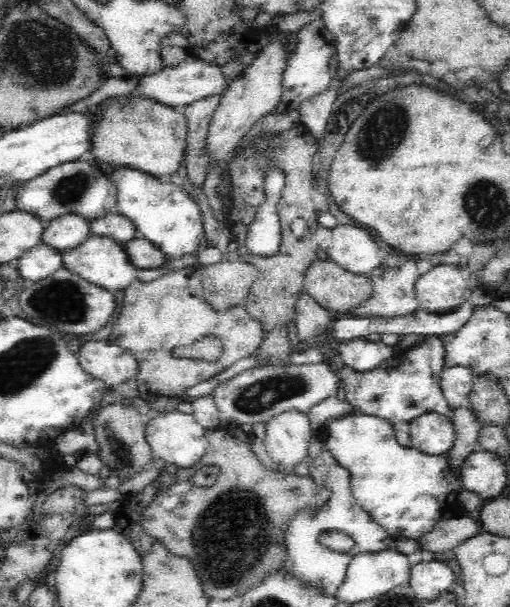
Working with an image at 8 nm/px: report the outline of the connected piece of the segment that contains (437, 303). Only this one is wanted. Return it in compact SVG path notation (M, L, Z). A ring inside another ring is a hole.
M438 264L420 275L414 290L419 306L436 314L452 312L467 302L473 291L460 269L452 264Z

